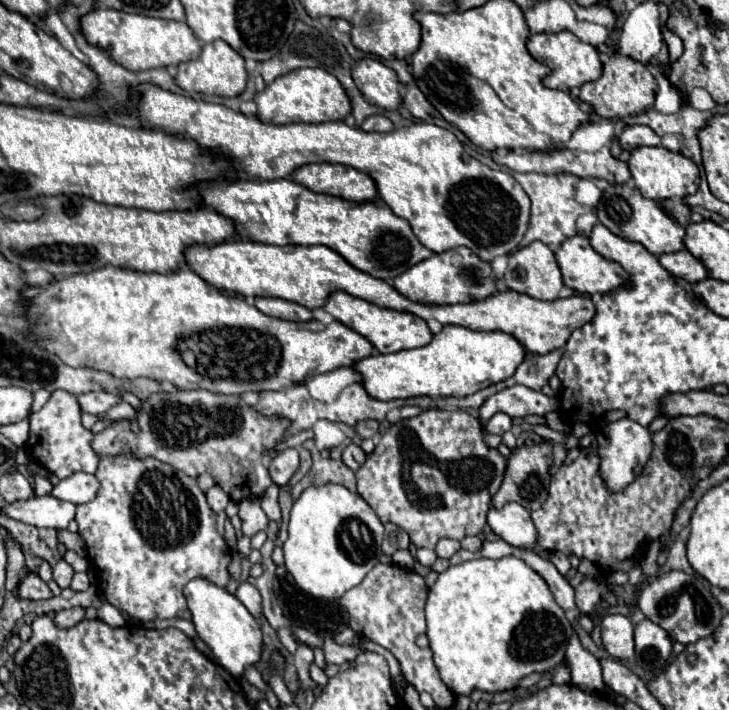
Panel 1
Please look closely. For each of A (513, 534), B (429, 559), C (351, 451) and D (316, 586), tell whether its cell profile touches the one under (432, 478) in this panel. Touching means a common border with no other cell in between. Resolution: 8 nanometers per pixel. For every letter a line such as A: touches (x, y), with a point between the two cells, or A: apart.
A: touches (487, 513)
B: touches (426, 547)
C: touches (362, 464)
D: touches (370, 507)

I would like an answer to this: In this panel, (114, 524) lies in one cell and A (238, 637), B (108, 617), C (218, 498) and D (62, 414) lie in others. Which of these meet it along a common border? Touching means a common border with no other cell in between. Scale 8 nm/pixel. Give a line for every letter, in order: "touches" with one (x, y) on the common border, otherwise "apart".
A: touches (193, 579)
B: touches (113, 605)
C: touches (209, 505)
D: touches (97, 465)

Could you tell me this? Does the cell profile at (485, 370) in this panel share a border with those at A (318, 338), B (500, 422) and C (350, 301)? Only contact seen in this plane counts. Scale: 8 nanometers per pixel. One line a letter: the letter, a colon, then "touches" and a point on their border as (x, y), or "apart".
A: touches (362, 358)
B: apart
C: touches (405, 349)

